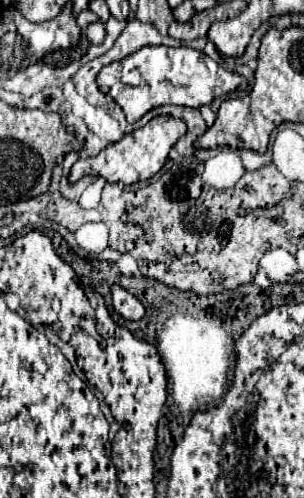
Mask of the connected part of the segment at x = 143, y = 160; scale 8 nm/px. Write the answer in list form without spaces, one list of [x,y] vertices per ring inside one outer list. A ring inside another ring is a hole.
[[[167,114],[157,116],[147,126],[133,130],[131,134],[125,134],[123,140],[107,146],[99,154],[75,162],[73,168],[71,168],[71,174],[69,174],[69,182],[75,182],[85,174],[103,176],[103,178],[107,178],[107,182],[115,182],[115,178],[117,178],[123,184],[137,184],[141,180],[149,180],[151,176],[155,176],[165,166],[171,148],[177,144],[177,140],[185,132],[187,132],[187,126],[181,118],[173,118],[173,116],[167,116]]]

